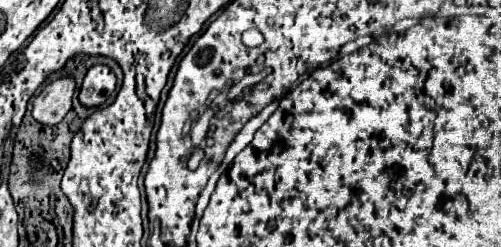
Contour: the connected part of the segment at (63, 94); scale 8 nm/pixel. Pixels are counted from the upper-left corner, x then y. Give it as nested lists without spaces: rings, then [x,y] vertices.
[[[62,77],[62,79],[52,81],[34,99],[32,117],[44,125],[60,123],[72,107],[72,95],[74,95],[74,79],[72,77]]]

